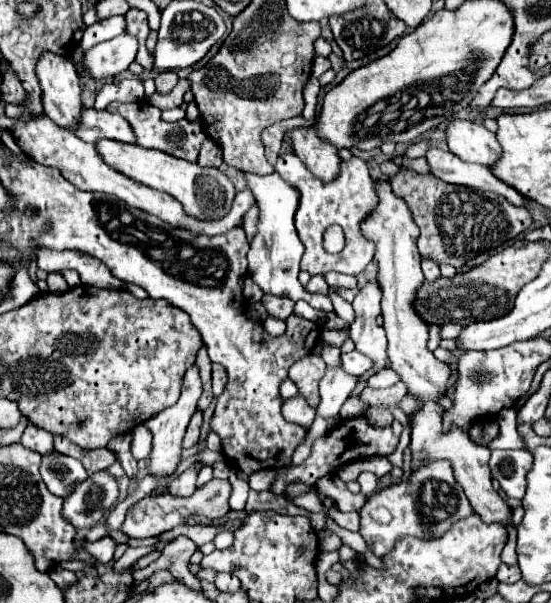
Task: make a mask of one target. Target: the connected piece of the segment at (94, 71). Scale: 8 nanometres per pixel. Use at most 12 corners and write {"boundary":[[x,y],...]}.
{"boundary":[[129,32],[99,42],[85,52],[93,78],[113,78],[137,56]]}

